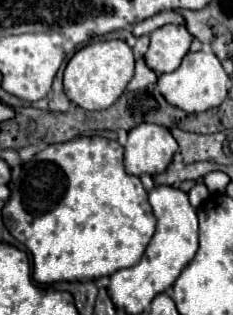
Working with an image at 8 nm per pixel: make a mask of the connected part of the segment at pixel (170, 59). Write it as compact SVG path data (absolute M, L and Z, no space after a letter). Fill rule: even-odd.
M163 25L159 29L155 29L151 35L149 35L151 43L149 43L149 51L145 53L145 63L157 73L157 75L163 75L163 73L171 73L175 71L179 65L181 65L181 59L187 55L189 51L189 45L193 41L193 35L187 31L187 27L183 25Z

